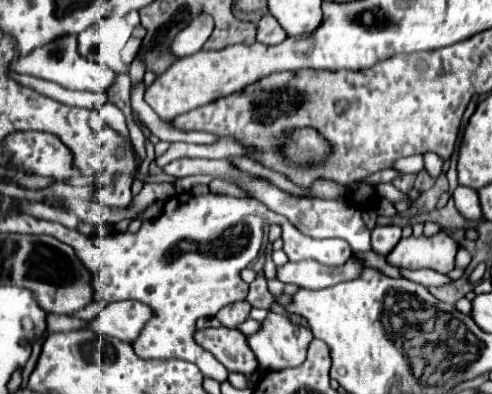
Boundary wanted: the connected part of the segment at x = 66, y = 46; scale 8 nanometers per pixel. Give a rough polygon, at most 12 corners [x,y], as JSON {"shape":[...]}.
{"shape":[[76,36],[14,60],[12,72],[106,94],[116,74],[88,62]]}

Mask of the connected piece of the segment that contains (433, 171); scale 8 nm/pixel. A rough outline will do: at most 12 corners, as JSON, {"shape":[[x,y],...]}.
{"shape":[[432,152],[424,154],[424,168],[432,178],[442,172],[442,160]]}

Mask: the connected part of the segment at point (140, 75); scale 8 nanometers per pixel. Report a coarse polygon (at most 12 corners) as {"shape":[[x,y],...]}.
{"shape":[[139,57],[130,65],[132,86],[143,81],[145,68]]}

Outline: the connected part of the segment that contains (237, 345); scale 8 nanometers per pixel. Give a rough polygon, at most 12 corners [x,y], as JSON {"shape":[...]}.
{"shape":[[224,326],[194,332],[194,340],[228,372],[250,376],[258,360],[246,336]]}

